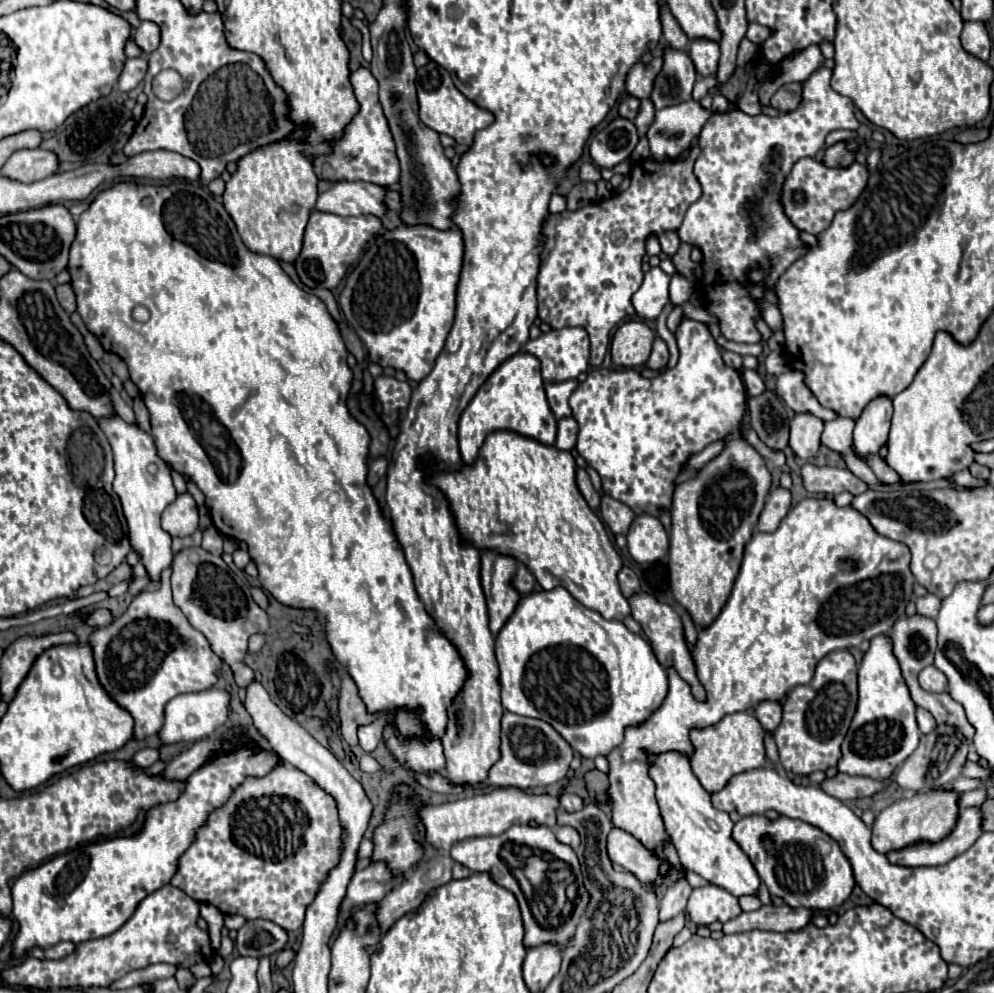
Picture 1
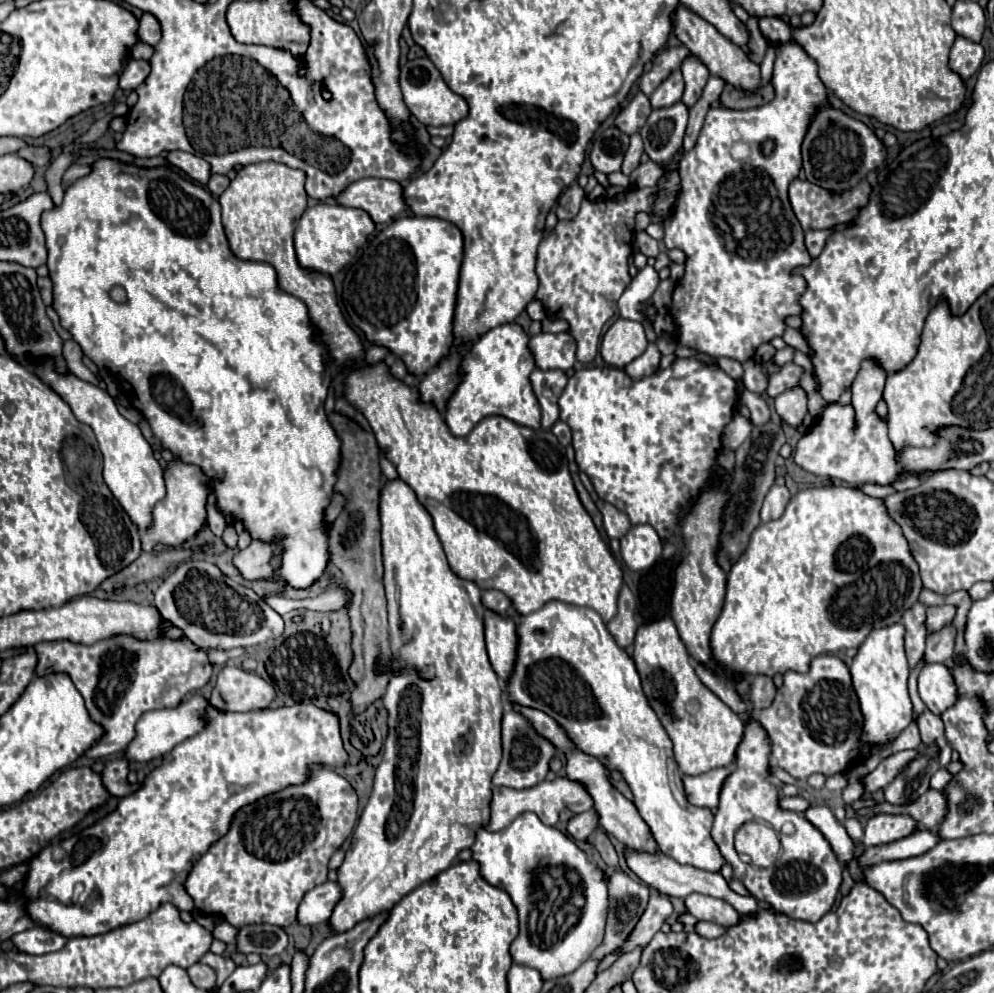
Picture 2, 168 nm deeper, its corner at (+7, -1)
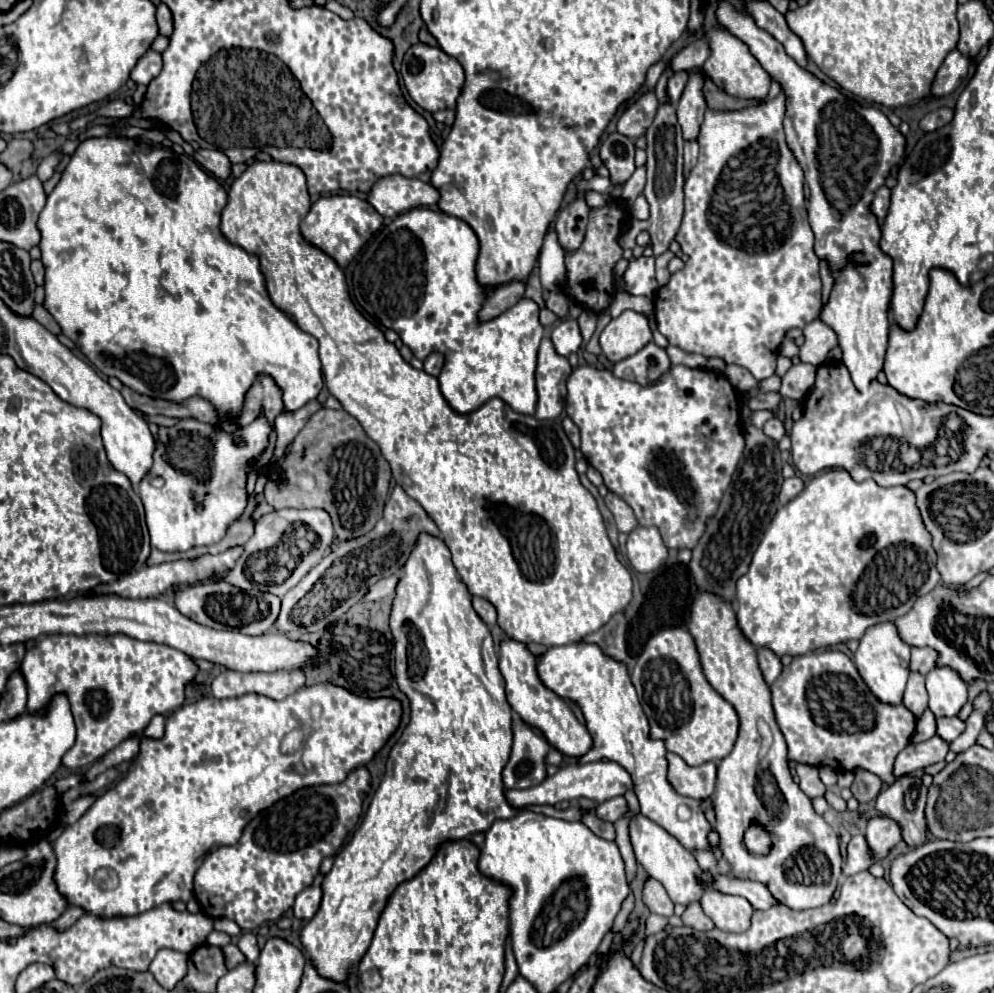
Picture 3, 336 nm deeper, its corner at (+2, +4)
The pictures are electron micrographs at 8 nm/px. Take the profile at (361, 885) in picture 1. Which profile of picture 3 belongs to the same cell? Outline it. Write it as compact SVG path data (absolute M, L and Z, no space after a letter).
M312 885L312 887L304 889L302 893L298 893L296 903L294 903L294 907L292 907L294 917L296 917L296 919L310 921L310 919L316 915L316 909L320 907L320 901L322 901L322 889L320 889L320 887Z

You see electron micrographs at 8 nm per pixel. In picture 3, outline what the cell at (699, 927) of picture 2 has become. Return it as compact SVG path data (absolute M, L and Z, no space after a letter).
M690 903L686 907L686 911L682 913L682 921L684 921L684 925L688 925L692 929L698 929L698 931L710 931L710 929L714 929L712 919L704 915L704 911L702 911L702 907L698 903Z

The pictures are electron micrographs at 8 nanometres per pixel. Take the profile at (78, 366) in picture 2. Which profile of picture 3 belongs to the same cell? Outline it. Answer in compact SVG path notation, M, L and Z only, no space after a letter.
M36 305L36 309L34 309L34 319L36 319L40 325L44 325L50 333L54 333L54 335L60 335L60 333L62 333L62 331L60 331L60 325L56 325L54 317L52 317L42 305Z

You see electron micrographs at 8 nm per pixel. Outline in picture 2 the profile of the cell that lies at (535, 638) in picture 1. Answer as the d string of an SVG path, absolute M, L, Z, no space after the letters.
M549 602L533 614L519 616L517 634L517 664L509 682L505 684L505 698L509 702L539 708L551 714L557 722L561 722L567 734L571 734L571 740L579 746L579 750L599 758L607 770L617 770L631 788L633 802L641 818L649 824L663 854L671 856L679 864L689 864L707 872L719 872L725 860L711 838L713 814L707 808L697 808L687 802L683 794L681 772L673 758L671 738L663 726L659 726L655 712L651 706L647 706L647 698L643 698L635 662L623 648L615 644L599 614L591 608L581 608L565 602Z

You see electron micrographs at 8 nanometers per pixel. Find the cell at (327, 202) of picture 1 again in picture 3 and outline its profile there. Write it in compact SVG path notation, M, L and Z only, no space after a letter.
M404 175L380 177L368 191L368 203L382 217L396 217L414 207L430 207L438 199L440 193L432 185Z

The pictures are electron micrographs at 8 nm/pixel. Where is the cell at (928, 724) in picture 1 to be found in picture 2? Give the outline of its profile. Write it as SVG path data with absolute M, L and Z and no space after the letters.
M925 710L919 718L917 718L917 726L921 732L921 740L923 744L933 744L941 738L945 738L945 726L943 720L935 714L931 714L929 710Z

